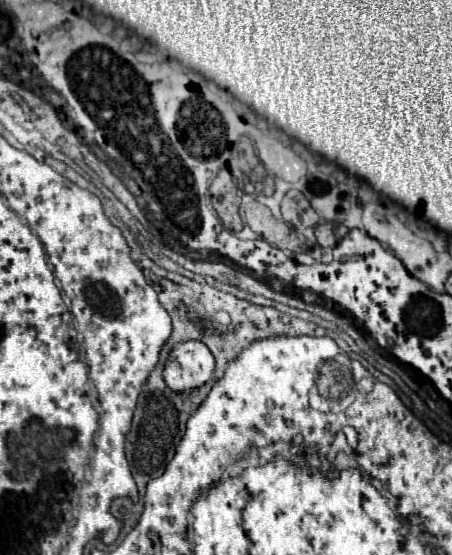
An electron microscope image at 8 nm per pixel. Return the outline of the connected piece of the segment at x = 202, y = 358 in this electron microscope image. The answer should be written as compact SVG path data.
M203 341L179 343L165 361L163 377L173 391L191 391L213 377L215 359Z

